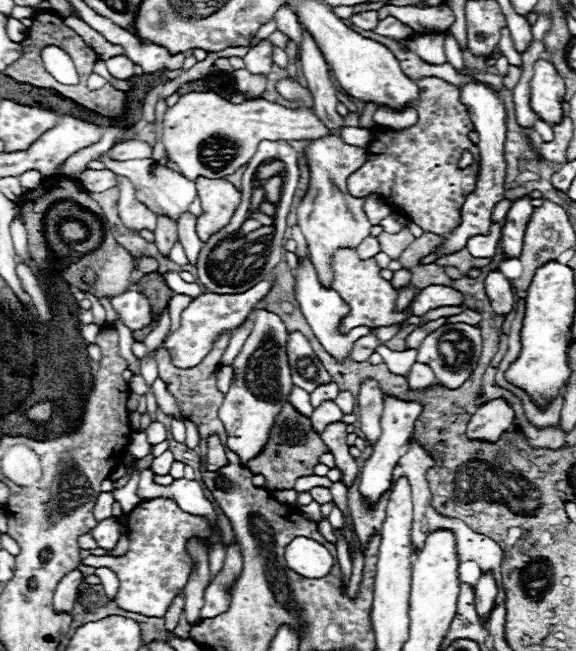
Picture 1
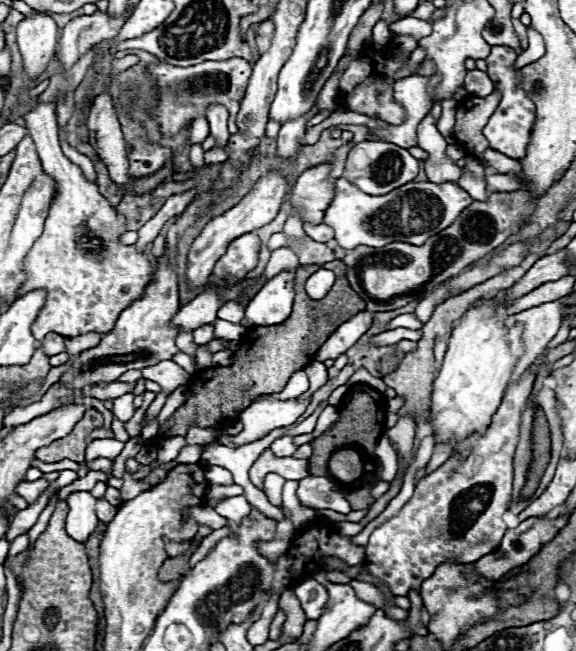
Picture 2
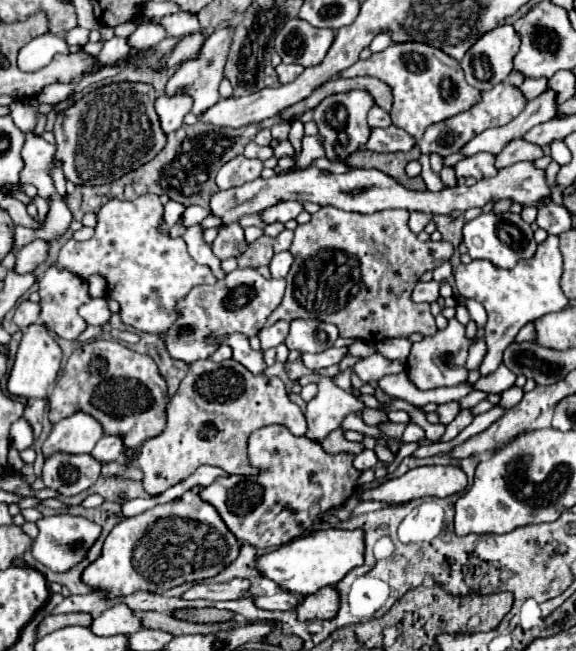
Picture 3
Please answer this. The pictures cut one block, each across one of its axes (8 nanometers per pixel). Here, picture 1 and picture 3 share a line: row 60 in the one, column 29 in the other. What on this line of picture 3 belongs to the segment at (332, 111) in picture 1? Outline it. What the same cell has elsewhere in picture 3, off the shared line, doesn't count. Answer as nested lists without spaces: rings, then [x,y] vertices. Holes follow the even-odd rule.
[[[26,300],[26,302],[22,302],[22,304],[16,308],[14,322],[24,330],[24,328],[28,328],[30,324],[36,324],[36,322],[38,322],[38,316],[40,316],[40,304],[34,304],[34,302]]]

